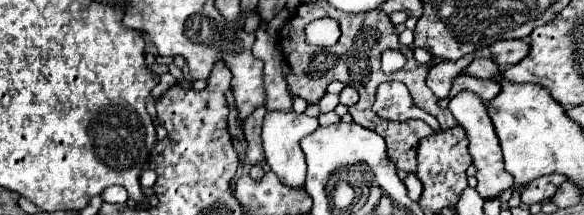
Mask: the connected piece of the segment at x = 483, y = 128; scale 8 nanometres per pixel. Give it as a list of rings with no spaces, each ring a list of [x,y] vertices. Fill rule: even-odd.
[[[460,91],[456,97],[450,99],[450,105],[448,109],[452,111],[452,115],[456,117],[456,121],[464,127],[466,135],[468,135],[468,149],[470,149],[470,155],[474,159],[474,165],[478,169],[478,187],[476,191],[484,197],[484,199],[492,199],[496,197],[500,191],[508,189],[514,185],[514,179],[510,177],[510,173],[504,169],[504,161],[502,161],[502,149],[498,145],[498,135],[494,133],[494,125],[490,121],[490,115],[488,115],[488,109],[486,109],[486,103],[472,91]]]

